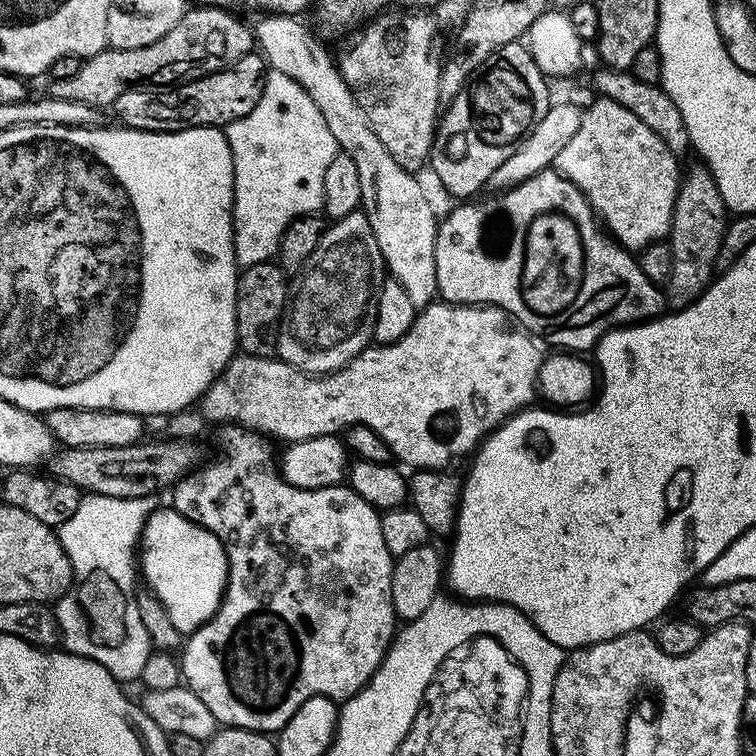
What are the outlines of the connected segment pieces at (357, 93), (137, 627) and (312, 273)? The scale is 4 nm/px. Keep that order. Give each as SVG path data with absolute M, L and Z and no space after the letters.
M385 10L369 19L364 29L338 52L338 67L350 94L358 102L362 114L370 122L374 134L378 134L382 146L390 150L390 158L402 166L402 170L416 174L429 163L432 143L436 141L438 117L442 105L438 98L438 74L442 52L436 49L436 24L424 10Z
M84 494L78 502L78 510L74 510L74 518L66 518L66 522L58 529L60 541L72 567L72 585L68 588L68 593L61 596L54 605L61 643L67 651L98 662L121 684L139 681L142 669L153 651L146 626L138 615L136 580L138 584L138 545L144 534L144 524L157 507L156 496L106 498Z
M363 211L346 214L341 220L325 227L324 236L318 246L314 246L314 254L310 254L300 271L291 277L288 300L284 303L284 313L280 319L276 356L299 372L309 374L327 374L343 368L369 347L376 317L376 296L385 279L386 269L378 250L378 238L374 238L370 222Z

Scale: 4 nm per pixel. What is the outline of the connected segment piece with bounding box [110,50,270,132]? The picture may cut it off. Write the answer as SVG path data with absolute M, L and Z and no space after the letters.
M253 50L238 58L236 64L198 78L183 90L168 90L163 94L146 88L126 90L126 94L118 94L110 112L120 119L117 121L123 127L139 132L179 132L181 128L223 129L238 118L246 118L246 114L258 106L269 71L267 60L259 51Z

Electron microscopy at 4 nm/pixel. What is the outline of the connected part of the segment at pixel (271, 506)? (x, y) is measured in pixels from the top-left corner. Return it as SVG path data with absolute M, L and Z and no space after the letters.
M237 424L223 425L217 432L220 432L216 436L220 453L209 464L201 463L170 489L170 506L178 514L190 518L198 526L210 530L210 534L217 536L228 559L228 585L224 588L220 609L197 632L191 633L183 641L184 656L179 657L180 670L183 683L194 694L198 694L198 698L202 698L210 714L214 714L217 725L276 734L286 726L286 722L290 722L290 718L294 718L302 702L315 696L328 696L337 702L349 700L351 696L358 694L358 690L368 685L370 678L383 663L398 631L398 617L390 594L394 557L390 550L386 550L386 541L382 539L380 512L367 504L352 488L337 486L306 490L290 486L290 482L286 482L280 474L278 456L277 453L272 453L274 444L269 437L261 436L259 432L251 432L249 428L239 428Z

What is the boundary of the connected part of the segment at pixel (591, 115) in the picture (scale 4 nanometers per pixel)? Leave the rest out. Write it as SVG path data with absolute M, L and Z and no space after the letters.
M603 98L593 99L593 104L583 109L580 125L574 133L574 138L566 142L566 147L558 153L554 168L564 176L578 190L582 190L584 197L590 202L596 219L606 229L609 236L616 243L621 244L633 254L639 254L652 244L659 244L667 237L672 229L672 215L674 202L680 189L682 168L679 168L677 157L672 151L642 122L634 118L626 106L618 106L618 102Z

